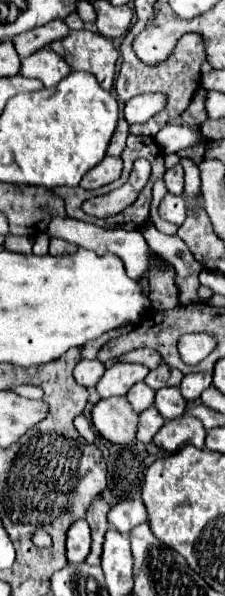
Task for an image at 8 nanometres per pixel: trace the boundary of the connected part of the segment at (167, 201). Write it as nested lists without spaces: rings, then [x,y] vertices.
[[[166,194],[160,202],[158,208],[160,216],[176,226],[180,226],[184,222],[184,212],[186,212],[186,200],[182,196],[174,196],[174,194]]]

